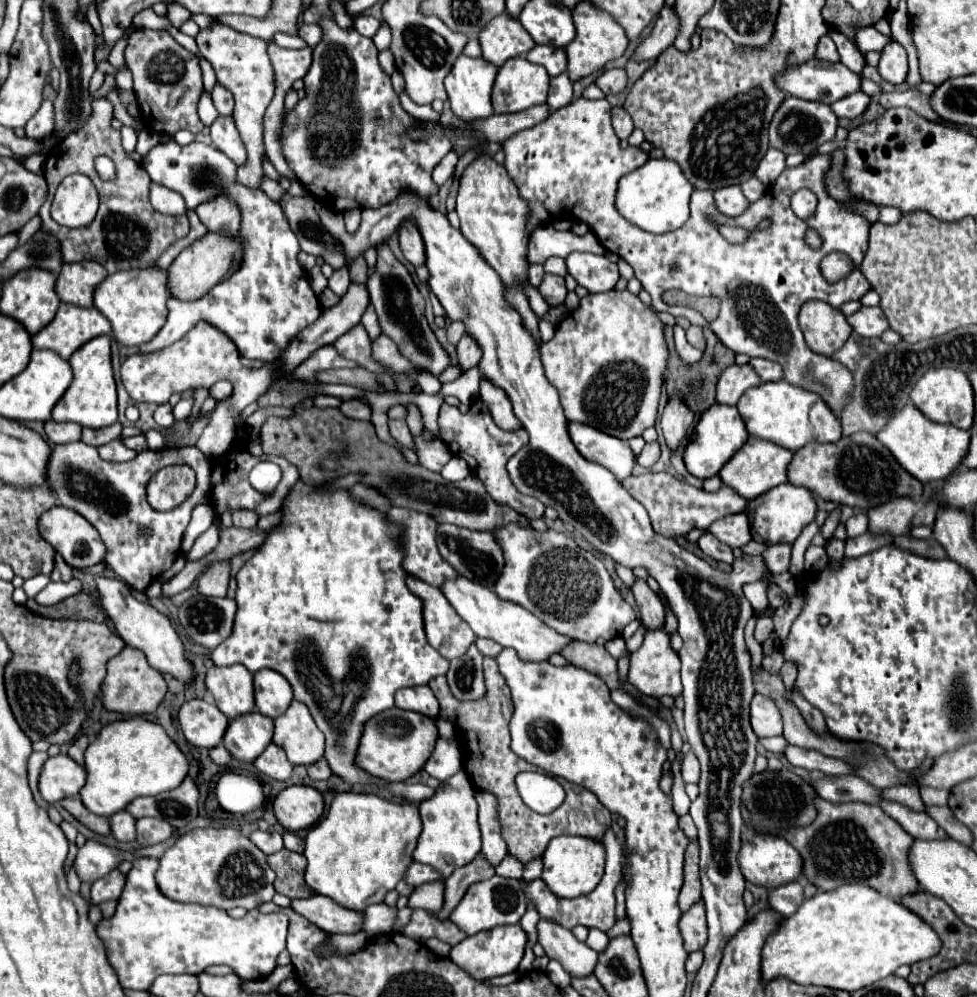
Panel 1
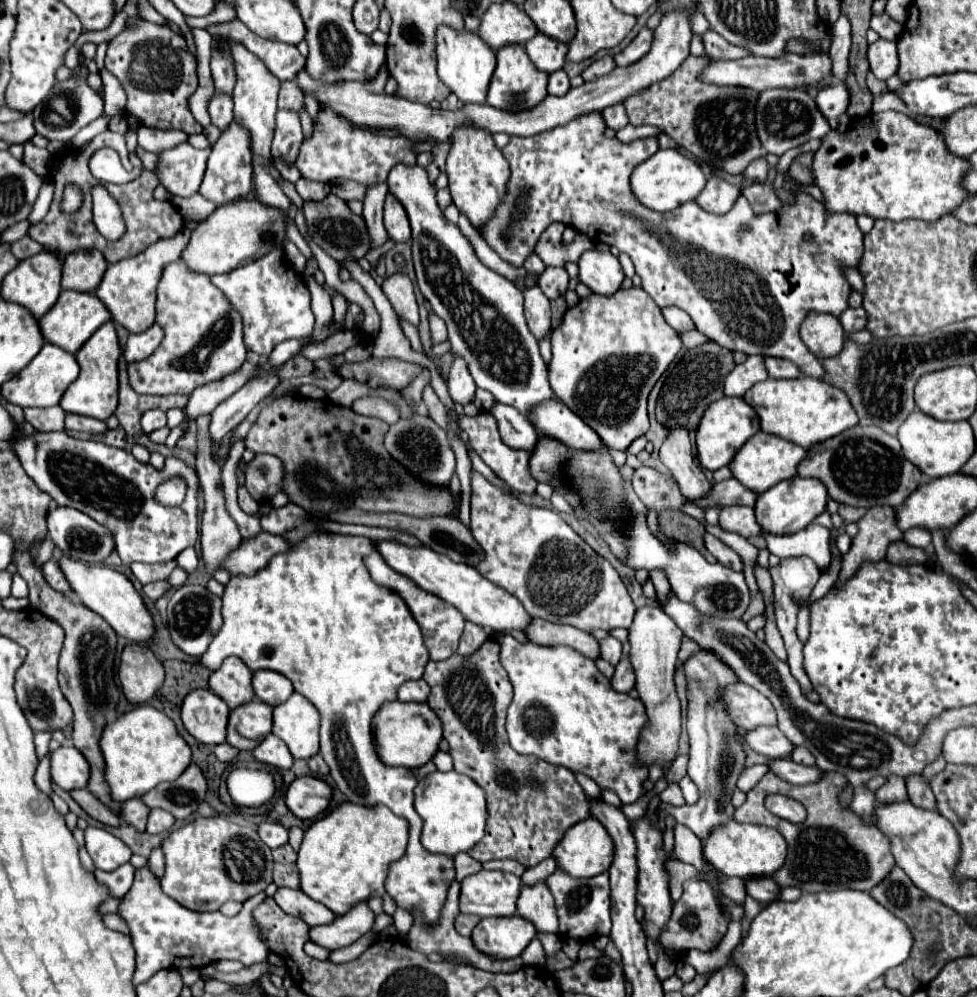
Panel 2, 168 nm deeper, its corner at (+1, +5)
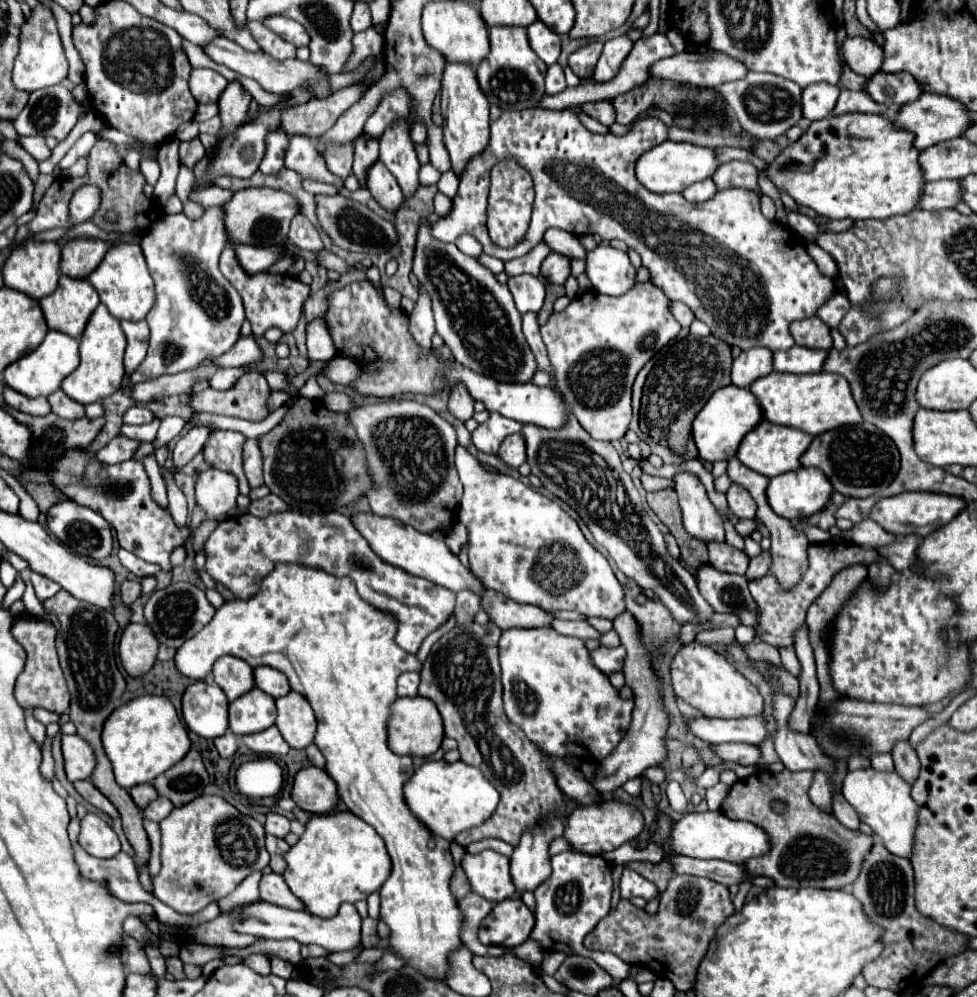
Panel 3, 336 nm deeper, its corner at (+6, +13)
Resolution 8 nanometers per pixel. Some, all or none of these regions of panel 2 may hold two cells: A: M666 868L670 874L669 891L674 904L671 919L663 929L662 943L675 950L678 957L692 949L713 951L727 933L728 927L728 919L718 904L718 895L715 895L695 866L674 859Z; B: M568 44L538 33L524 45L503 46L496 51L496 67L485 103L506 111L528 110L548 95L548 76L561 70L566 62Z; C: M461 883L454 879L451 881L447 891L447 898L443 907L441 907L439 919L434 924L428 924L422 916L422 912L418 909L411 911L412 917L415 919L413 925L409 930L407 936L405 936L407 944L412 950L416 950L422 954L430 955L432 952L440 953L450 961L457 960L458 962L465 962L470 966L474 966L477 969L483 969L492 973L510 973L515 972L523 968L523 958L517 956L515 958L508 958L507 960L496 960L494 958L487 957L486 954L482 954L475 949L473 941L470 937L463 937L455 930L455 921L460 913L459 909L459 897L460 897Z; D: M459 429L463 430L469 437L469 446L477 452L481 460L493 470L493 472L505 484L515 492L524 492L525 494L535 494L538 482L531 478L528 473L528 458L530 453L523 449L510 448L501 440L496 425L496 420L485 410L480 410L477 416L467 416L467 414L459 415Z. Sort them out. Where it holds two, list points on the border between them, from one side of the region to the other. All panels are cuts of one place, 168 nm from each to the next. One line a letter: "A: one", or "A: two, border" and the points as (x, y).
A: two, border (700, 876), (685, 881), (682, 884), (682, 893), (674, 903)
B: two, border (524, 45), (528, 57), (540, 69), (549, 74)
C: one
D: one

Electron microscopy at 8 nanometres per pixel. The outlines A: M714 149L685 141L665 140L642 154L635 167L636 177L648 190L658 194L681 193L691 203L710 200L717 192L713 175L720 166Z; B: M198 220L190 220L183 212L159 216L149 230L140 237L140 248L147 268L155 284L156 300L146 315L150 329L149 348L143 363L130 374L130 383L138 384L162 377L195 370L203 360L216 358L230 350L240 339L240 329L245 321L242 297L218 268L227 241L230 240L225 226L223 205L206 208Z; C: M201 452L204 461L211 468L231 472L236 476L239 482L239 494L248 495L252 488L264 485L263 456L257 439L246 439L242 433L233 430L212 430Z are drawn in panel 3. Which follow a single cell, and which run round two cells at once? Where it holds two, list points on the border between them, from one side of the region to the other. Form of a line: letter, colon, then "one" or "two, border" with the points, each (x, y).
A: two, border (712, 177), (696, 181), (680, 192)
B: one
C: two, border (247, 439), (242, 447), (242, 469), (251, 488)

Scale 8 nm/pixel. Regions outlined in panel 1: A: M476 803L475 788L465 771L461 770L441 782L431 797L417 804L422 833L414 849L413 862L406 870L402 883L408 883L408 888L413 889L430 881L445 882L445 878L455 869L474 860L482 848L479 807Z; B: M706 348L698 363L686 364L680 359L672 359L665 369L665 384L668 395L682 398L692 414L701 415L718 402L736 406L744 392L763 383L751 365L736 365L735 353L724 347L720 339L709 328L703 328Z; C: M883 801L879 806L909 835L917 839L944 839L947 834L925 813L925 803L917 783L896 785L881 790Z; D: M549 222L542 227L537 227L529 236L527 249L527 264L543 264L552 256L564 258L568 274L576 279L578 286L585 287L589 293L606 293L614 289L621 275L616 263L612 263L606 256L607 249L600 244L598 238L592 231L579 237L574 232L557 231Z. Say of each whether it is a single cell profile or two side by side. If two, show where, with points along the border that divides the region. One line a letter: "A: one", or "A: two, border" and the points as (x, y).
A: two, border (413, 862), (418, 861), (431, 865), (445, 877)
B: two, border (734, 364), (730, 364), (717, 379), (715, 386), (716, 401)
C: two, border (883, 800), (895, 800), (913, 810), (924, 812)
D: two, border (605, 255), (575, 251), (565, 259)

